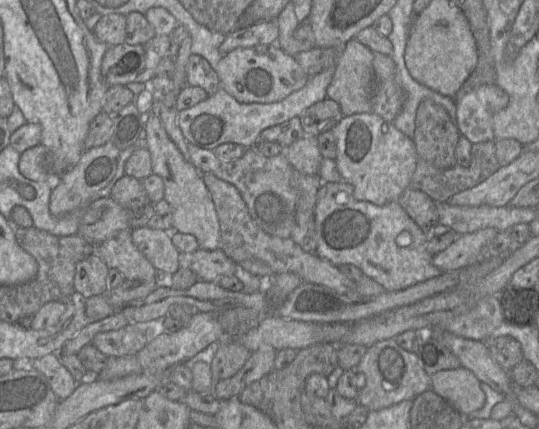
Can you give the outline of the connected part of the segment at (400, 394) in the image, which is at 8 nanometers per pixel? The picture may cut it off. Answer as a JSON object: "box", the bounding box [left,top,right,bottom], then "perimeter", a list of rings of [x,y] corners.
{"box":[356,339,432,411],"perimeter":[[[383,339],[367,347],[356,366],[356,372],[363,373],[364,385],[358,391],[358,404],[369,411],[380,410],[404,400],[413,400],[431,388],[432,378],[426,373],[414,352],[401,348],[394,339]]]}

